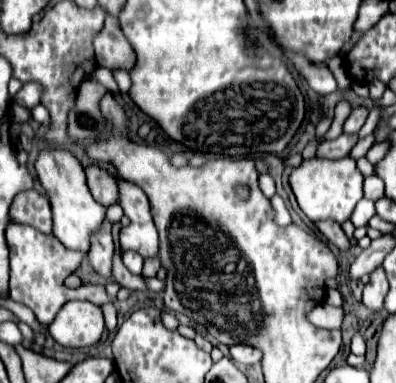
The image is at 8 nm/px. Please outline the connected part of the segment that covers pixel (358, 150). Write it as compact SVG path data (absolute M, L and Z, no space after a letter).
M368 135L366 139L358 141L358 143L352 147L350 157L352 157L352 159L360 159L360 157L364 157L364 155L366 155L366 151L370 149L370 145L372 145L372 143L374 143L374 135Z

